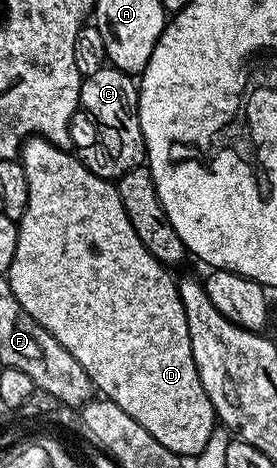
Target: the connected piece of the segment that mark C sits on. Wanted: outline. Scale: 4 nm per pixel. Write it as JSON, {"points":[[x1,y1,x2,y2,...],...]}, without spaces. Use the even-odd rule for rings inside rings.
{"points":[[103,64,99,70,87,73,82,79,80,92,81,109,93,111,99,124,99,136,104,136,111,146,105,150,110,158,104,174,114,180,126,170,134,169,146,162,146,141,142,139,142,129,138,119,138,86,131,75,115,66]]}

